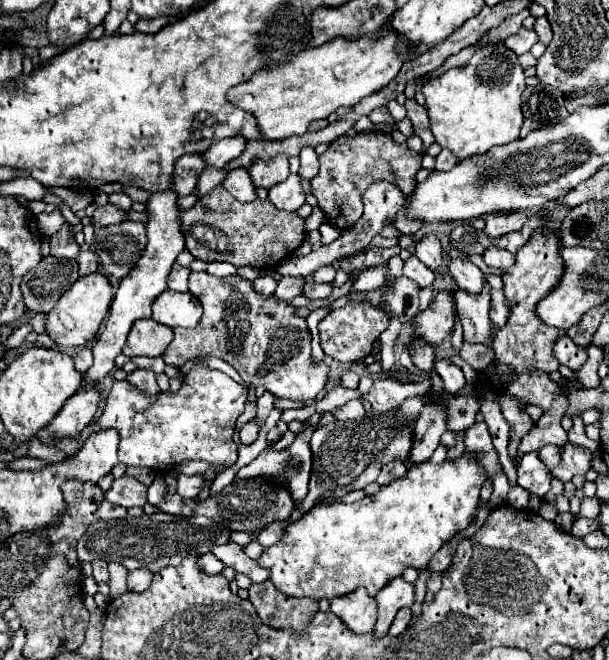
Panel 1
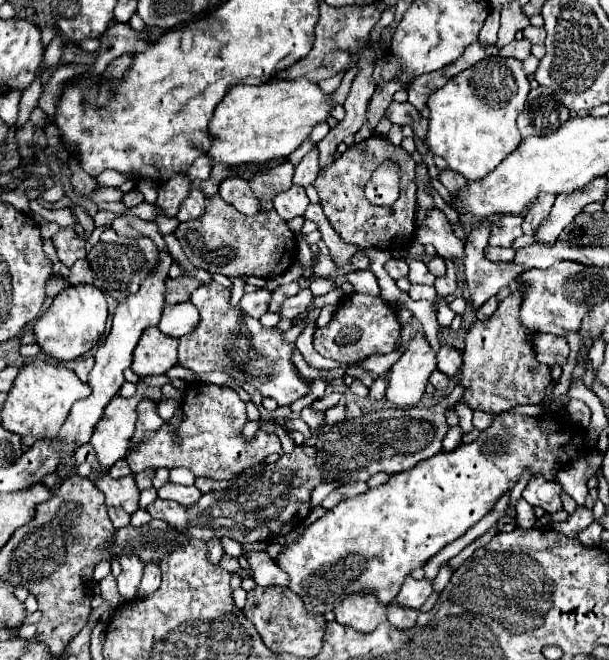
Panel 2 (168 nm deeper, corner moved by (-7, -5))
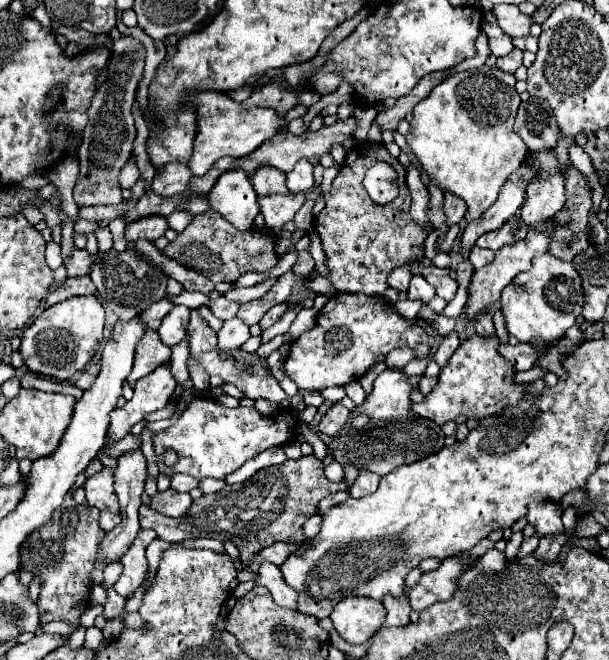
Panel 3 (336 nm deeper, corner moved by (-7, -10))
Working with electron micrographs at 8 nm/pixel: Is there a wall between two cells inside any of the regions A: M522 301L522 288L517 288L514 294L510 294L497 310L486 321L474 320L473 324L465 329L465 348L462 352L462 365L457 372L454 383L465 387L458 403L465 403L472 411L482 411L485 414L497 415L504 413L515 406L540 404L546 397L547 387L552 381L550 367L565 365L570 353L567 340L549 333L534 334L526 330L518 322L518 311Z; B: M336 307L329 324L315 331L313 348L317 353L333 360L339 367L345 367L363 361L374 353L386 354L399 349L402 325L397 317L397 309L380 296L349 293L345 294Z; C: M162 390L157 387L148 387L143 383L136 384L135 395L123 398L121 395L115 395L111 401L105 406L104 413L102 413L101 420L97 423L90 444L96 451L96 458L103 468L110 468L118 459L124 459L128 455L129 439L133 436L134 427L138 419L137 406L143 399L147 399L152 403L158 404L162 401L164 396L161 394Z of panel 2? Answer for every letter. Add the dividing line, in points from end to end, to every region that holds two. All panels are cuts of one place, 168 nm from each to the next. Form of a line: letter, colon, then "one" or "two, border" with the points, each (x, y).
A: two, border (533, 333), (529, 340), (533, 356), (539, 362), (550, 366)
B: one
C: one

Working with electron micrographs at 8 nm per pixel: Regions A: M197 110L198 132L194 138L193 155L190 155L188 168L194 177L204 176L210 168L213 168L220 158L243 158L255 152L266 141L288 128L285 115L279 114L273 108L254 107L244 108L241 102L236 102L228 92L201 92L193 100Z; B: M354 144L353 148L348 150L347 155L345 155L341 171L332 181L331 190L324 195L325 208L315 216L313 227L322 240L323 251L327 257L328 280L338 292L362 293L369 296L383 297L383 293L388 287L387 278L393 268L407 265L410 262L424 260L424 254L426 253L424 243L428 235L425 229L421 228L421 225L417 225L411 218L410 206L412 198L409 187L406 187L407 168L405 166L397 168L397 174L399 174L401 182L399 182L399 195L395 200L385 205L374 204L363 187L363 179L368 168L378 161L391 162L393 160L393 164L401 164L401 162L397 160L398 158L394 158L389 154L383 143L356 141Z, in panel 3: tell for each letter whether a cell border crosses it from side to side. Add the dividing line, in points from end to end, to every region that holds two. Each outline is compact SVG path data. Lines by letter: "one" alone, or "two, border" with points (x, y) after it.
A: one
B: one

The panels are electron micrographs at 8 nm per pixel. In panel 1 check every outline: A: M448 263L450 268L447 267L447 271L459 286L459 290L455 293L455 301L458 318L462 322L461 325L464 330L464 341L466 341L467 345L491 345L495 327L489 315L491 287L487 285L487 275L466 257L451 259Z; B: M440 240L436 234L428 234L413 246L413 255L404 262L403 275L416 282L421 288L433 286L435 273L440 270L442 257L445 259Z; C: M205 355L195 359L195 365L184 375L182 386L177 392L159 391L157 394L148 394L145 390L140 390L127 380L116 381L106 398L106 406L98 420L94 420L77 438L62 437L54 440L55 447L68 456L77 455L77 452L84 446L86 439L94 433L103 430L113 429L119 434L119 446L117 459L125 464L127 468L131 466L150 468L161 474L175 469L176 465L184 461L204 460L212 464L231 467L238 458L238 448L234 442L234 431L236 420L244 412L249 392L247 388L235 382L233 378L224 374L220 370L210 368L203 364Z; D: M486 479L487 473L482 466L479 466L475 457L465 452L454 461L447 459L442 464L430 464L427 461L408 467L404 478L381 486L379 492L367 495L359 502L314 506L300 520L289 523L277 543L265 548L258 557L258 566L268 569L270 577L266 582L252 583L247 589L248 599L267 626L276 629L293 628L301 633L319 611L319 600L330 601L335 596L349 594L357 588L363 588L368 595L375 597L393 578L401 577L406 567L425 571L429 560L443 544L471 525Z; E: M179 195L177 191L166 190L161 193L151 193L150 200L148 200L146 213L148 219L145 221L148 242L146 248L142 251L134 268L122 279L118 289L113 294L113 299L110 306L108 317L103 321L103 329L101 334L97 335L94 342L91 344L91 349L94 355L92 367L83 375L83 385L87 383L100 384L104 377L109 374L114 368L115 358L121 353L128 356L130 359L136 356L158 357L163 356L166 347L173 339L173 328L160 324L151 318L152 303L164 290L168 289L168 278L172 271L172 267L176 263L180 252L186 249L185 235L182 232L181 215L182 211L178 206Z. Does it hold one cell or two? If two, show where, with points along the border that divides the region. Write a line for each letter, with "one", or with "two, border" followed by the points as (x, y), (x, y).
A: two, border (487, 285), (475, 294), (461, 288), (459, 289)
B: two, border (413, 255), (424, 264), (435, 272)
C: one
D: two, border (269, 579), (282, 593), (292, 597), (309, 596), (318, 601)
E: two, border (150, 317), (138, 318), (132, 324), (125, 339), (125, 344), (121, 349), (122, 352)

